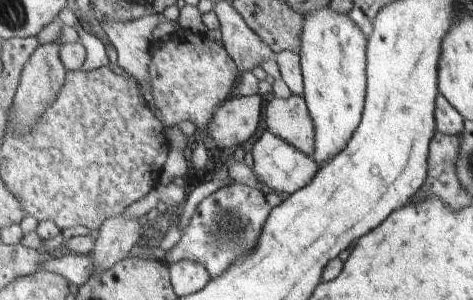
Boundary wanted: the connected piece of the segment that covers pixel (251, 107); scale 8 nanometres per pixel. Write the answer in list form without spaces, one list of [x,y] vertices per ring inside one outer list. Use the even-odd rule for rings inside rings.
[[[234,95],[217,109],[208,124],[209,138],[218,148],[235,148],[245,144],[261,124],[261,95]]]

